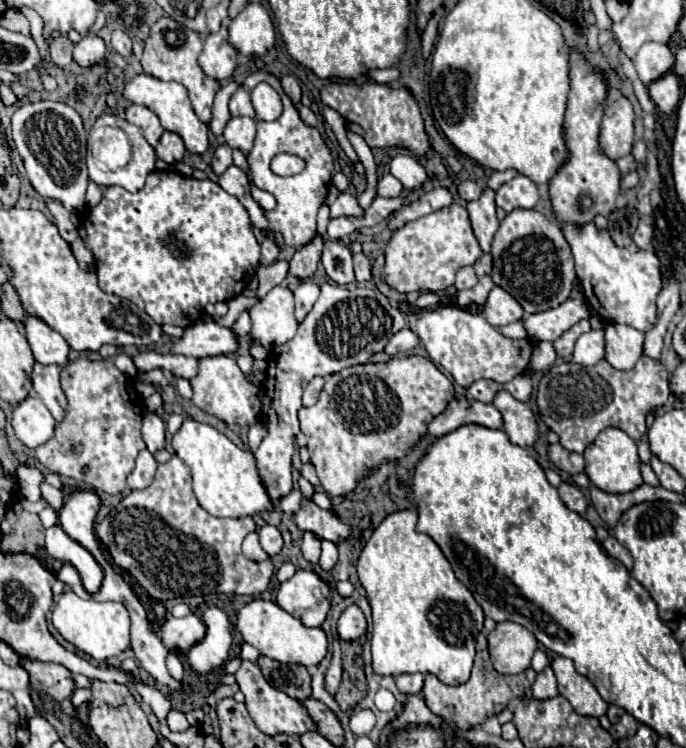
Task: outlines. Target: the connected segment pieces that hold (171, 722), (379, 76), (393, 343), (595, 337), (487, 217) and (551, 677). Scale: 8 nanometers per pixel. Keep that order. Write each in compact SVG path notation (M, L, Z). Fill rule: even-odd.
M171 710L169 716L167 716L167 726L171 732L185 732L189 730L189 722L185 718L183 712L177 712L177 710Z
M396 67L377 69L367 73L368 78L373 79L375 82L380 84L391 83L392 81L398 79L399 76L400 71Z
M403 328L403 330L399 330L399 332L389 340L389 344L385 346L385 352L391 354L391 356L395 356L395 354L399 354L399 352L413 350L413 348L419 346L419 344L421 344L421 342L419 342L419 336L417 336L415 332L411 332L409 328Z
M603 328L601 330L591 330L587 334L581 334L579 340L575 342L573 350L573 362L581 366L593 366L605 356L605 346L603 346Z
M485 188L481 198L467 204L467 212L473 224L473 232L479 240L479 246L483 252L491 250L491 240L495 232L499 230L499 220L495 216L495 192L491 188Z
M547 666L543 672L537 674L537 678L533 682L533 698L545 700L545 698L553 698L557 694L559 694L559 690L557 690L555 672L551 670L551 666Z

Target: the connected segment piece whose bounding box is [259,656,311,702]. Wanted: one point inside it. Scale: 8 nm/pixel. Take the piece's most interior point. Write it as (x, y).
(294, 680)

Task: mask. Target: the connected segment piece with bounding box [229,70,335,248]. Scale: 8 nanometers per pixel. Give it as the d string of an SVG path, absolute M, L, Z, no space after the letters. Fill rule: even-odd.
M257 70L257 72L249 74L247 80L237 88L237 92L229 100L231 116L255 116L255 110L253 110L253 104L251 104L251 90L259 82L267 82L267 84L271 84L279 92L281 102L283 102L283 114L275 122L265 122L265 120L257 122L255 144L253 144L253 150L249 152L249 156L247 156L251 178L253 178L253 184L257 188L261 188L265 192L271 192L277 198L277 208L267 212L271 230L273 232L281 232L287 246L301 248L301 246L305 246L315 236L317 210L321 208L321 204L327 198L327 190L331 186L331 178L333 178L333 170L335 170L333 156L331 156L331 150L327 148L325 140L321 138L319 128L317 126L307 126L299 118L293 102L283 92L279 78L269 74L267 70ZM281 152L287 152L287 154L293 154L293 156L299 156L301 160L305 160L305 170L299 172L297 176L289 176L289 178L273 174L269 164L271 164L273 156L281 154Z

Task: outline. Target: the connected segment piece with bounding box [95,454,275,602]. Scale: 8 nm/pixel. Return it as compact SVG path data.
M171 456L169 462L157 466L155 480L145 490L133 490L125 496L109 516L95 526L97 536L107 546L113 556L113 562L125 568L137 582L153 596L155 600L171 600L183 596L203 596L203 594L243 594L243 596L259 596L269 588L273 578L273 562L253 562L247 560L241 552L241 542L247 532L255 530L255 522L251 516L243 518L215 518L205 512L191 488L191 474L189 468L177 458Z

